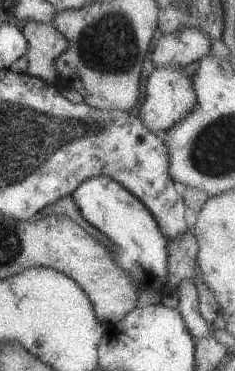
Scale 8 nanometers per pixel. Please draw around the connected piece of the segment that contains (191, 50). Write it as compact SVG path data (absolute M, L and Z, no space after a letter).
M188 27L179 32L163 34L157 44L153 47L152 66L153 68L168 67L169 69L183 69L190 62L195 62L202 56L209 54L209 38L198 29Z

